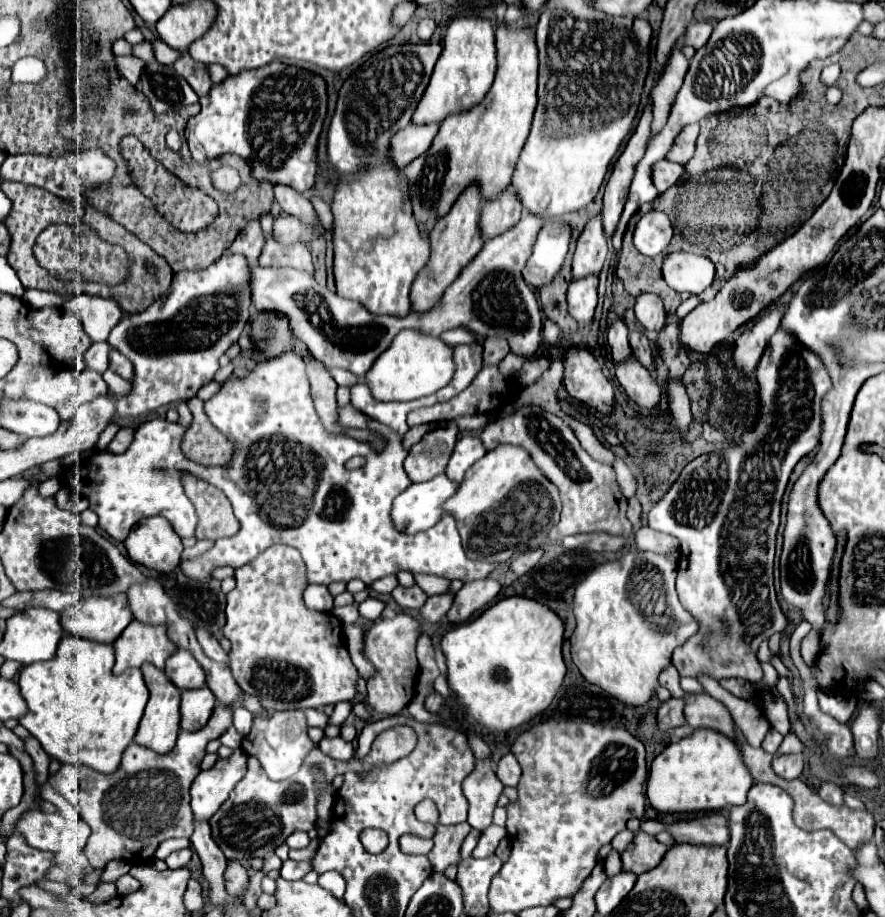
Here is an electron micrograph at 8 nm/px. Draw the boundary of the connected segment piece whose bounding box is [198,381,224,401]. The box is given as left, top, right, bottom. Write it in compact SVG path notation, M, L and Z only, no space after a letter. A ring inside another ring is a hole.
M210 381L208 385L204 385L200 391L198 391L198 397L202 399L202 401L208 401L210 397L214 397L220 389L222 389L222 385L224 383L218 383L218 381Z

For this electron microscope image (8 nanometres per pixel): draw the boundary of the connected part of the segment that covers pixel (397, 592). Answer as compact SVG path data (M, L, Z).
M412 585L412 587L396 587L392 591L392 597L404 609L420 609L424 605L424 601L428 599L428 595L418 585Z

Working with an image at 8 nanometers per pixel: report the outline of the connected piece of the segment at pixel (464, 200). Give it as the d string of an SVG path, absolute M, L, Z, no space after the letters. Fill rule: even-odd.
M472 183L470 187L460 193L456 203L452 205L450 213L446 217L440 217L436 221L434 229L430 231L430 261L424 271L416 277L416 283L412 285L412 309L414 311L428 311L432 309L442 293L448 289L448 285L454 283L454 279L460 275L462 267L466 267L476 253L482 249L482 235L480 235L480 209L482 209L482 191L478 183Z

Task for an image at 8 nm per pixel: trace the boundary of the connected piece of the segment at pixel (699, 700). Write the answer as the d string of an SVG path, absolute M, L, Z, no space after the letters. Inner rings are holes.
M684 693L684 715L690 727L710 727L734 739L734 721L728 709L708 693Z

